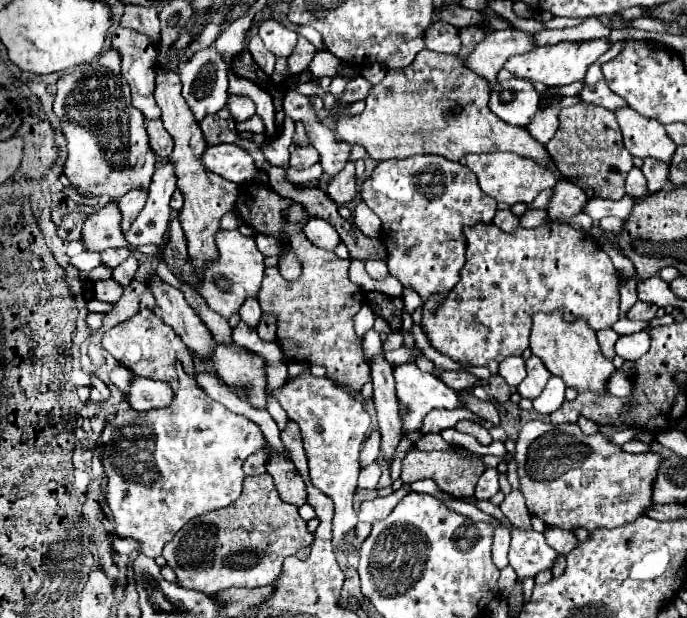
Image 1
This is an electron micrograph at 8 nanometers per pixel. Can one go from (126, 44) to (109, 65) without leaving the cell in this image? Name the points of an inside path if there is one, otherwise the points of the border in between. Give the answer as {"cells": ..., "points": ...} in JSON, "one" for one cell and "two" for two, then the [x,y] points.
{"cells":"two","points":[[112,48],[117,49],[117,52],[120,54],[120,75],[123,80],[128,82],[132,105],[138,111],[141,111],[147,120]]}

